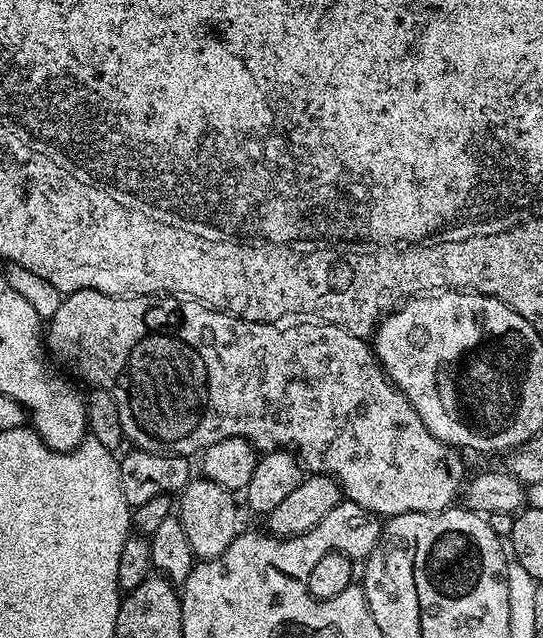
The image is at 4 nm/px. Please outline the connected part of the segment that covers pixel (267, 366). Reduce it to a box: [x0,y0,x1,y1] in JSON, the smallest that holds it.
[44,289,467,519]

